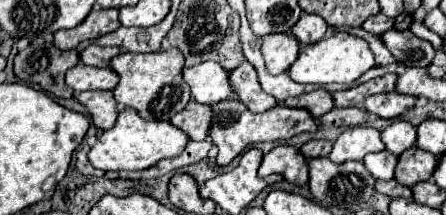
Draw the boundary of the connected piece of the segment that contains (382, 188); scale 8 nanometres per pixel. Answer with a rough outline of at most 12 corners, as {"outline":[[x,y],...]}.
{"outline":[[377,180],[375,190],[391,198],[411,198],[411,188],[397,180]]}

